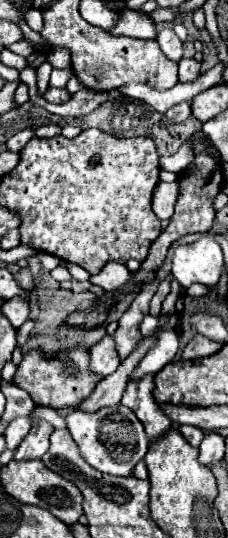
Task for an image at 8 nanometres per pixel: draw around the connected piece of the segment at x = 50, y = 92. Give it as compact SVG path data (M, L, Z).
M48 88L44 92L44 98L46 102L54 102L54 104L62 104L66 100L70 100L70 94L66 90L60 90L60 88Z

